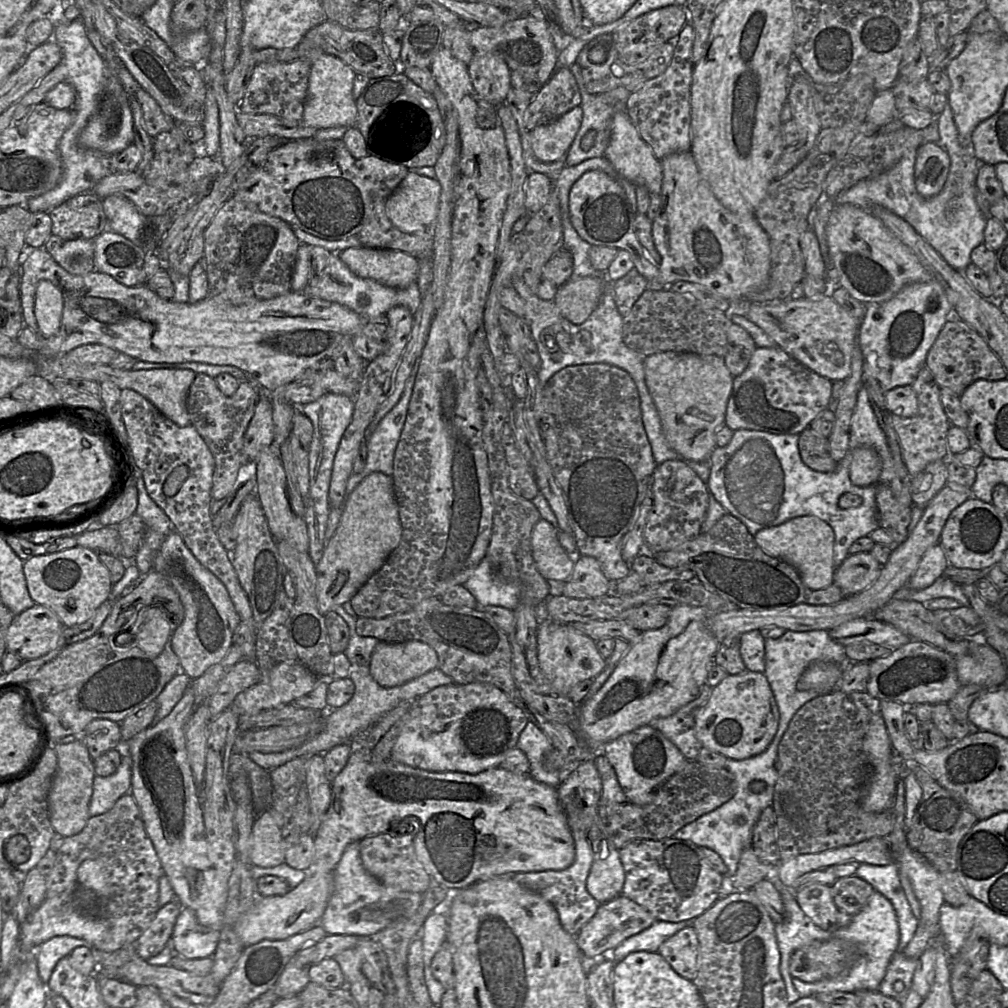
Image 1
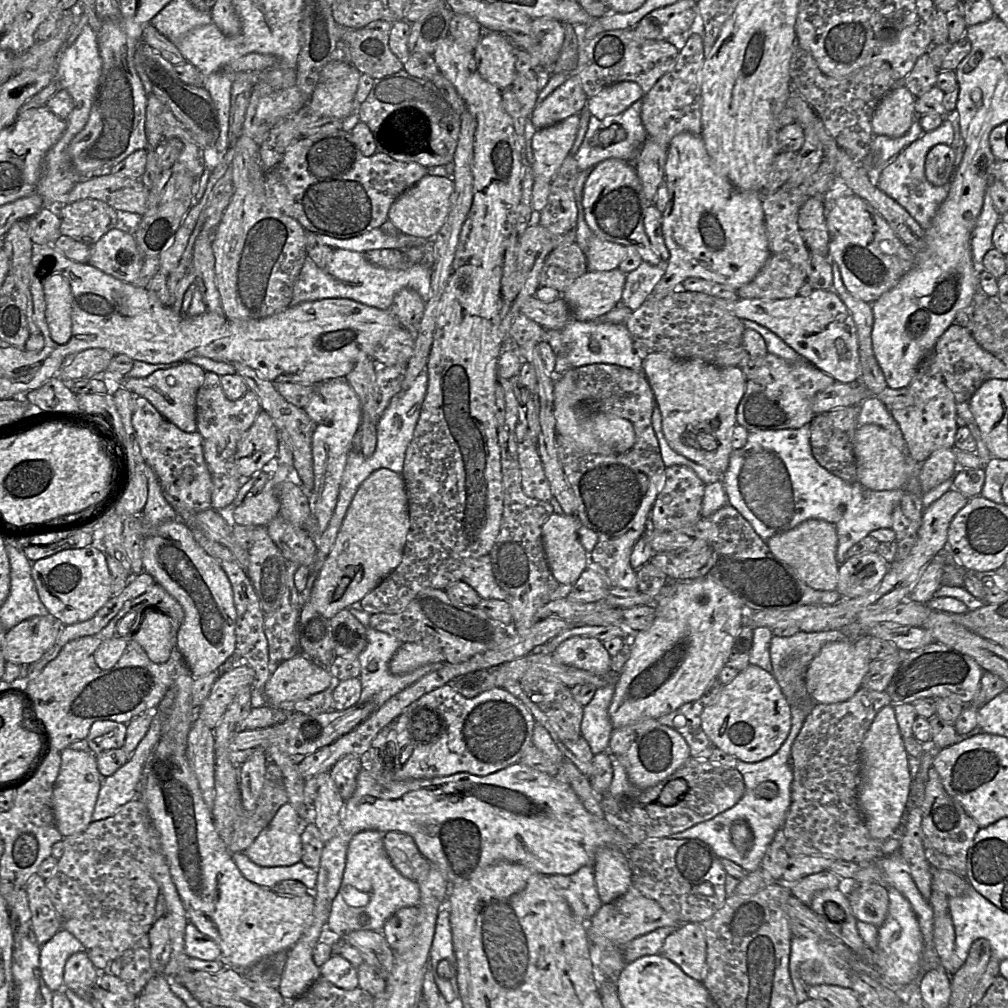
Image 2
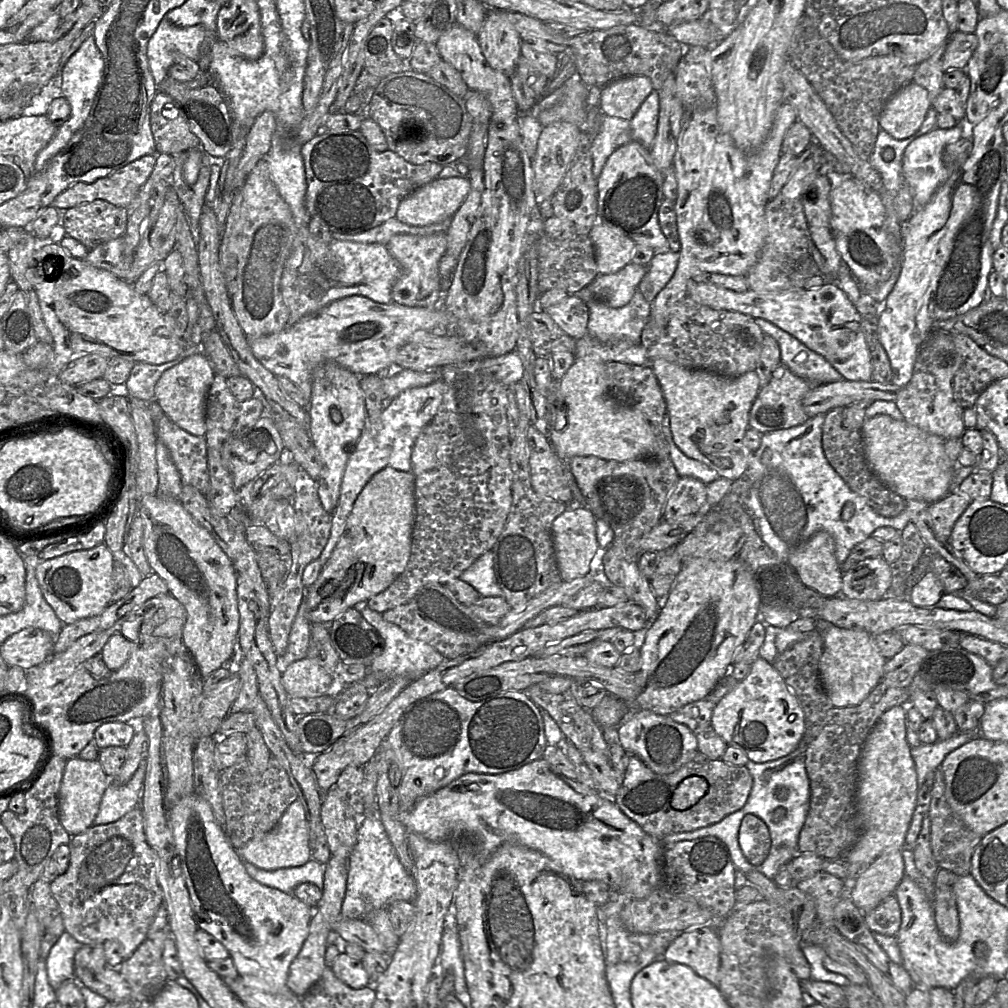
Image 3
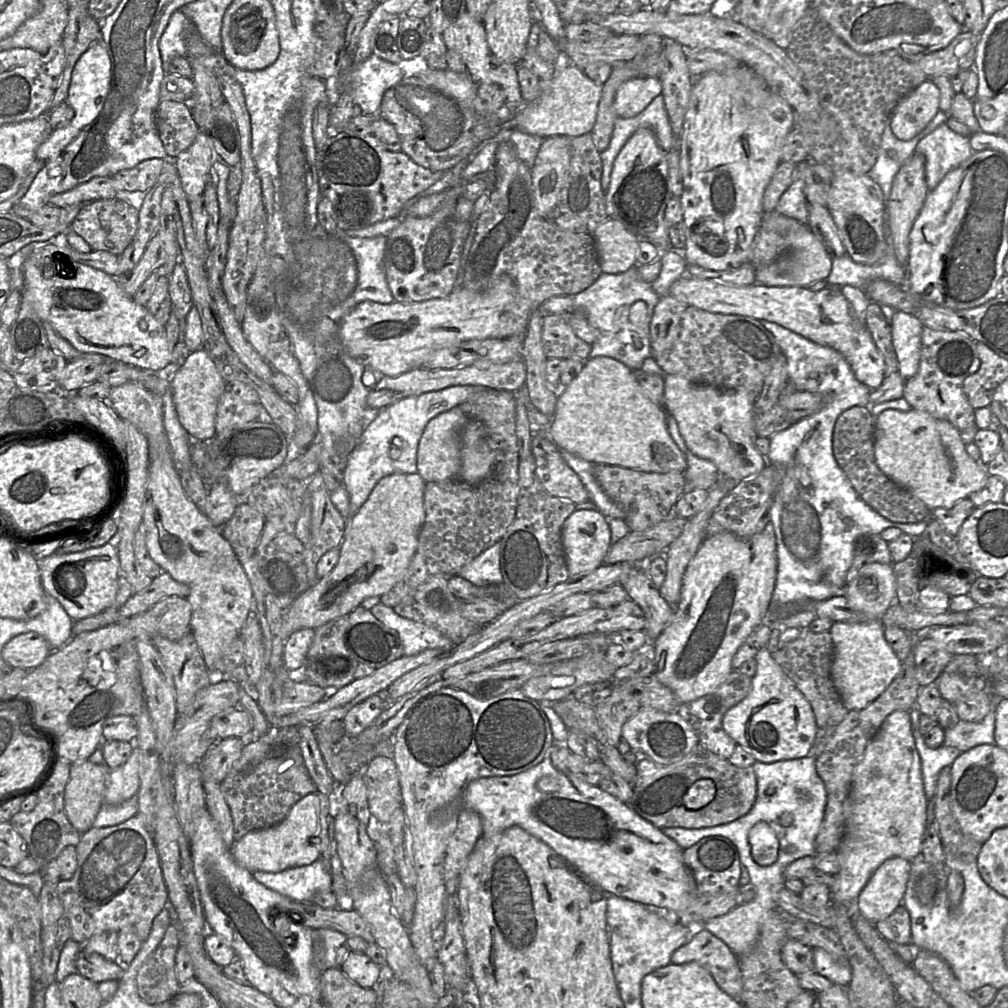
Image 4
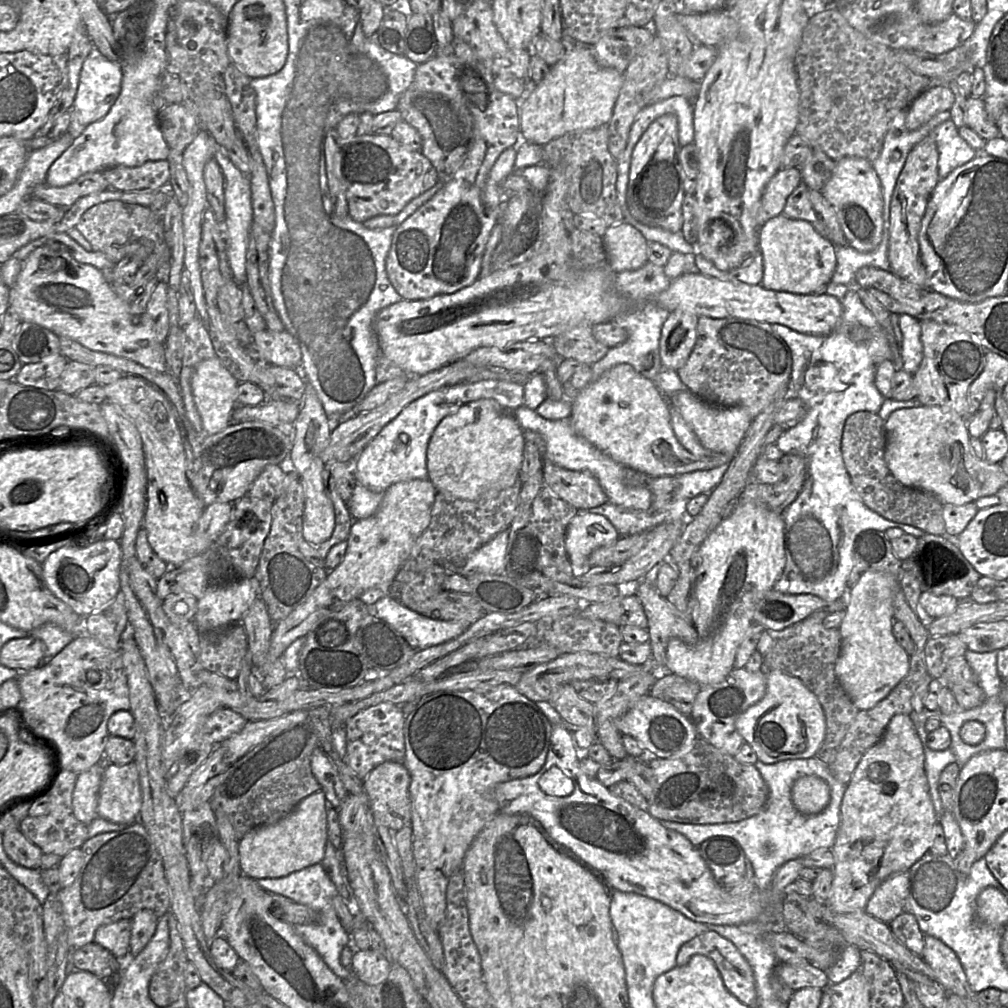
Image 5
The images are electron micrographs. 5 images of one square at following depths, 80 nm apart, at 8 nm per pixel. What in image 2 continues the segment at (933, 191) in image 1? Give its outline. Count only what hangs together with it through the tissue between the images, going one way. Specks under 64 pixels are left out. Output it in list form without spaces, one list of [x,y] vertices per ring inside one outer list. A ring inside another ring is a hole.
[[[938,144],[926,156],[925,176],[934,186],[942,186],[952,180],[956,155],[951,145]]]

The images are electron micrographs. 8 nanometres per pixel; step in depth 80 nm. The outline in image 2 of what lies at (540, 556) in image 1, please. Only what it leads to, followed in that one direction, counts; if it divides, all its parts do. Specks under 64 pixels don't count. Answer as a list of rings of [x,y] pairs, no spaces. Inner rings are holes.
[[[554,513],[542,527],[546,559],[553,577],[559,584],[574,584],[588,568],[590,557],[579,539],[581,524],[575,514]]]

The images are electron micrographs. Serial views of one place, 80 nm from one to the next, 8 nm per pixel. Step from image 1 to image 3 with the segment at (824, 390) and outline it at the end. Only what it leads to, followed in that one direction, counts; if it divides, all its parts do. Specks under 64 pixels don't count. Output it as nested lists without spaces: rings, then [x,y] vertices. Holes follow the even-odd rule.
[[[781,364],[769,383],[760,388],[749,412],[749,427],[764,434],[803,424],[809,417],[803,409],[802,401],[812,388],[807,381]]]

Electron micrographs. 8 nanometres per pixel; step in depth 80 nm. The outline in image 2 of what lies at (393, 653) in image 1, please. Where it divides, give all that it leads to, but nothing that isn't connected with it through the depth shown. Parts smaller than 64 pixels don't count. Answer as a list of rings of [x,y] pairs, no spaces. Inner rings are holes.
[[[403,643],[389,662],[392,674],[403,675],[430,663],[444,662],[443,654],[436,648],[419,643]]]

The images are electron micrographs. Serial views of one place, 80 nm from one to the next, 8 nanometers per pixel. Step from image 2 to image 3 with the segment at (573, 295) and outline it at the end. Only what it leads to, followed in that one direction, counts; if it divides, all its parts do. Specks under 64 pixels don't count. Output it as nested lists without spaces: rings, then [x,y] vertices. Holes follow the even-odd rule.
[[[629,263],[613,274],[598,274],[585,289],[612,308],[626,305],[647,272],[647,265]]]

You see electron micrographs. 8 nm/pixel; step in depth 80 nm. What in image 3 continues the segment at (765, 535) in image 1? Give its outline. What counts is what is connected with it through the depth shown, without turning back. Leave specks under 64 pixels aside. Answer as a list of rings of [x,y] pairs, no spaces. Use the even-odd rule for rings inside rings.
[[[818,531],[806,542],[796,546],[789,554],[788,564],[797,572],[801,581],[825,597],[840,596],[842,589],[841,565],[835,554],[835,541],[826,531]]]

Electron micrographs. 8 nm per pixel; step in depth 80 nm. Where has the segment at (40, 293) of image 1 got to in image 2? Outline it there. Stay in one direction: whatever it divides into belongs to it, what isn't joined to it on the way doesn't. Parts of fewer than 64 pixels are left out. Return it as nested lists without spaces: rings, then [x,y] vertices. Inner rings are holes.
[[[54,274],[43,280],[45,316],[51,338],[65,344],[71,337],[70,288],[66,277]]]

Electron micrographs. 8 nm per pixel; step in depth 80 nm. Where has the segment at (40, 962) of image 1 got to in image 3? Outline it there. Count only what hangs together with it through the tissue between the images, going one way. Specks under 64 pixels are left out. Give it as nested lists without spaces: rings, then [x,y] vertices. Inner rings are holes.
[[[64,931],[45,958],[47,977],[50,985],[58,989],[60,985],[75,978],[74,956],[84,944]]]

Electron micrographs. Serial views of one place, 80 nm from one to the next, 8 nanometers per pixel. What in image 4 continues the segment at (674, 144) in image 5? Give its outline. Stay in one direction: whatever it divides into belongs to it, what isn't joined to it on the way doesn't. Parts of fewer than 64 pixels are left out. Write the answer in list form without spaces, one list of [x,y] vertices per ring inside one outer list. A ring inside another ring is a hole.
[[[638,129],[617,155],[606,190],[609,219],[620,221],[638,239],[648,239],[658,248],[670,247],[665,211],[669,201],[675,198],[667,155],[652,129]]]

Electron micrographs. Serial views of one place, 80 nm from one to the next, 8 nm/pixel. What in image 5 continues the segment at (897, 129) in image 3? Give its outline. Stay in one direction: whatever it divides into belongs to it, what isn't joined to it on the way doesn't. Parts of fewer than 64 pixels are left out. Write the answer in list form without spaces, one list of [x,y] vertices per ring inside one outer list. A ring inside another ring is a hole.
[[[947,85],[929,86],[907,107],[906,128],[910,131],[918,129],[937,113],[950,110],[954,101],[955,95]]]

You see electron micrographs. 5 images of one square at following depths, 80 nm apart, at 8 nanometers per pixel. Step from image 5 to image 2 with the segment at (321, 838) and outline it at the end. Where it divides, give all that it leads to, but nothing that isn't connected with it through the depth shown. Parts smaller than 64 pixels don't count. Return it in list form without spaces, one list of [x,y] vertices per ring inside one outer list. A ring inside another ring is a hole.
[[[287,803],[277,811],[270,824],[244,852],[235,853],[245,853],[252,862],[263,867],[294,865],[302,858],[301,833],[302,819],[296,808],[291,803]]]

